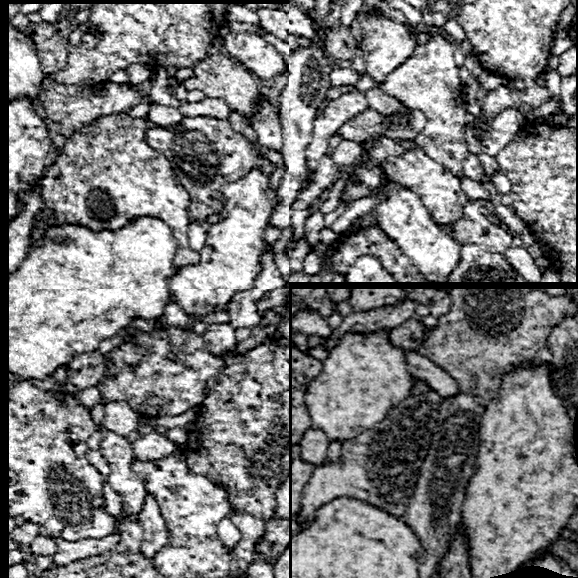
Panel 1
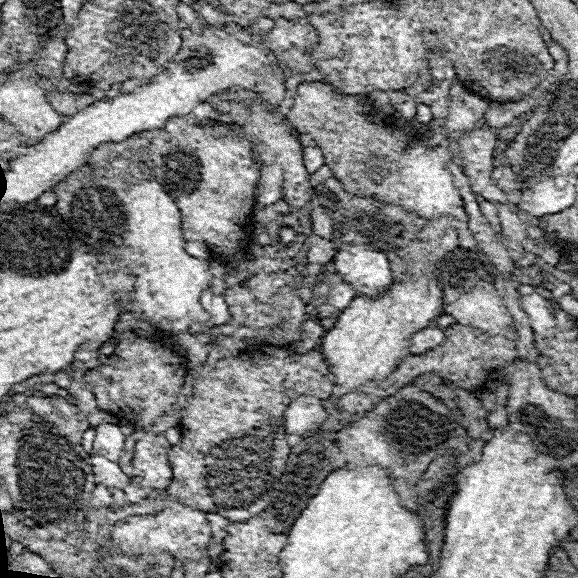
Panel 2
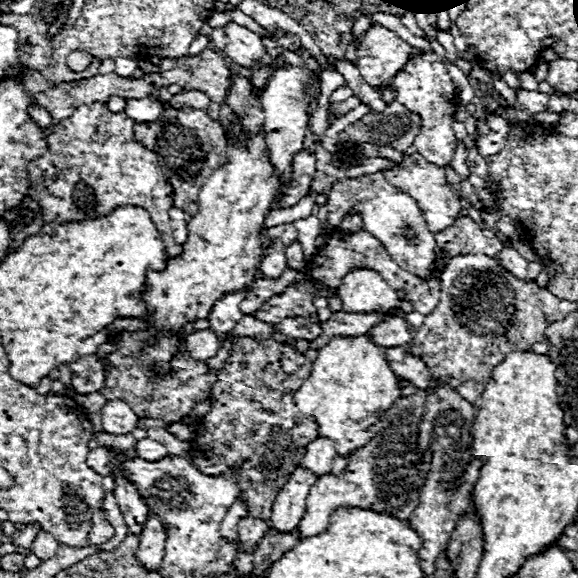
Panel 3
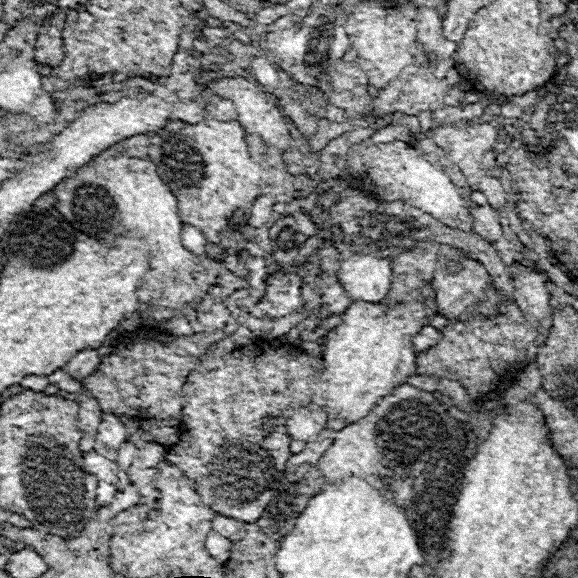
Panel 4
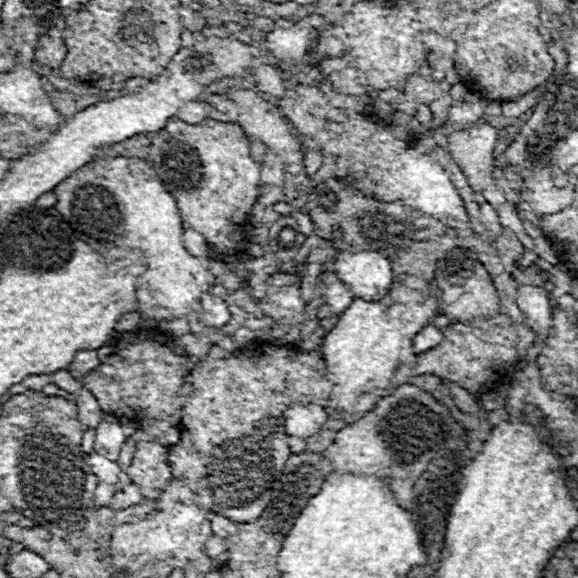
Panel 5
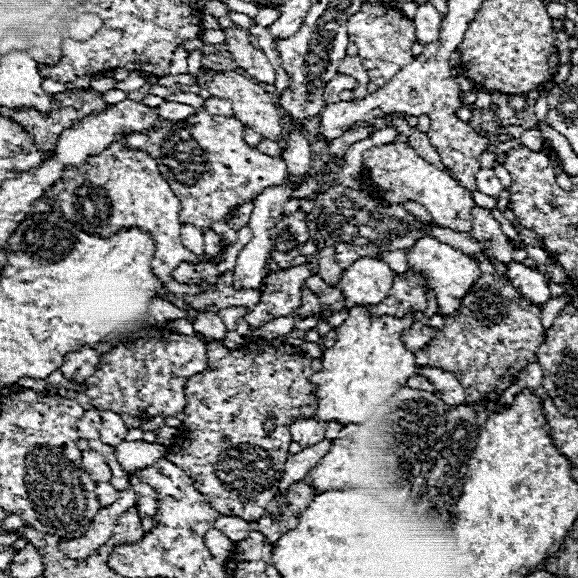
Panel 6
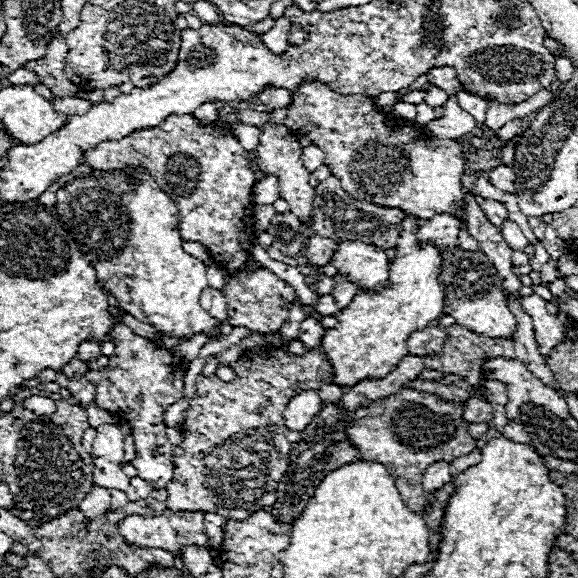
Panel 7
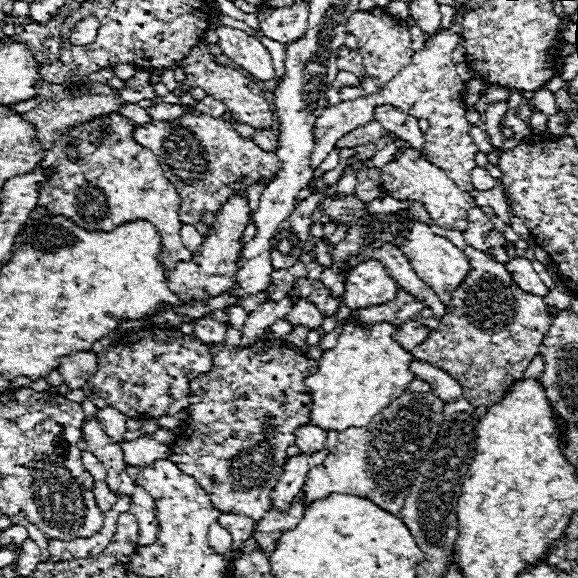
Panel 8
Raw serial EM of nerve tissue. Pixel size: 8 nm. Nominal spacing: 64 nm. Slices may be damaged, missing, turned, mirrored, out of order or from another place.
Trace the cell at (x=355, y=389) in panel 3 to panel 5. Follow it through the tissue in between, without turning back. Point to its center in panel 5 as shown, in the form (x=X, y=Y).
(x=371, y=341)

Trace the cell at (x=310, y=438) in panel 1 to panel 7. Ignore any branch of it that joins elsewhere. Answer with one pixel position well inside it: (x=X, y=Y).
(x=302, y=409)

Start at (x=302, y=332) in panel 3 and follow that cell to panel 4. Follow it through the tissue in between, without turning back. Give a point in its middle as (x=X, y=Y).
(x=312, y=297)

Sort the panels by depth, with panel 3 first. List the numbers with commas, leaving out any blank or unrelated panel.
3, 1, 8, 6, 4, 5, 2, 7

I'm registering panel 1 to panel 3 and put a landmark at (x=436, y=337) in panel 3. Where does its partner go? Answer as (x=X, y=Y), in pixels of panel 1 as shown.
(x=447, y=339)

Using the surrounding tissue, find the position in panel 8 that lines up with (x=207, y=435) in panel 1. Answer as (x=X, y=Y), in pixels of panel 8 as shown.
(x=199, y=436)

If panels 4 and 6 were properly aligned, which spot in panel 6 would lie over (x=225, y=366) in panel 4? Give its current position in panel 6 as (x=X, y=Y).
(x=225, y=366)

